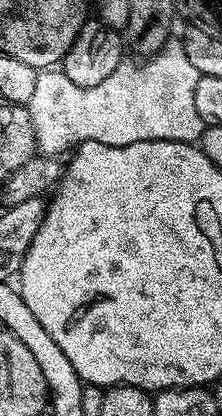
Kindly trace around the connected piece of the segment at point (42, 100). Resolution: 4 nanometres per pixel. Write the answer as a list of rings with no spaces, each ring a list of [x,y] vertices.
[[[168,41],[156,55],[146,61],[124,61],[101,81],[101,85],[73,85],[62,69],[39,71],[33,97],[25,104],[33,121],[36,148],[44,155],[62,156],[85,141],[101,141],[101,145],[133,145],[137,141],[177,141],[198,144],[205,130],[201,113],[197,113],[196,90],[199,74],[185,57],[182,42]]]

